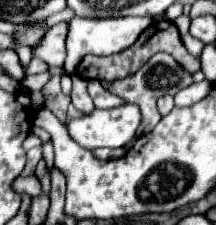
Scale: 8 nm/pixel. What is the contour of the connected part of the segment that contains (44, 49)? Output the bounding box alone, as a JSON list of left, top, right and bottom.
[33,22,67,66]

